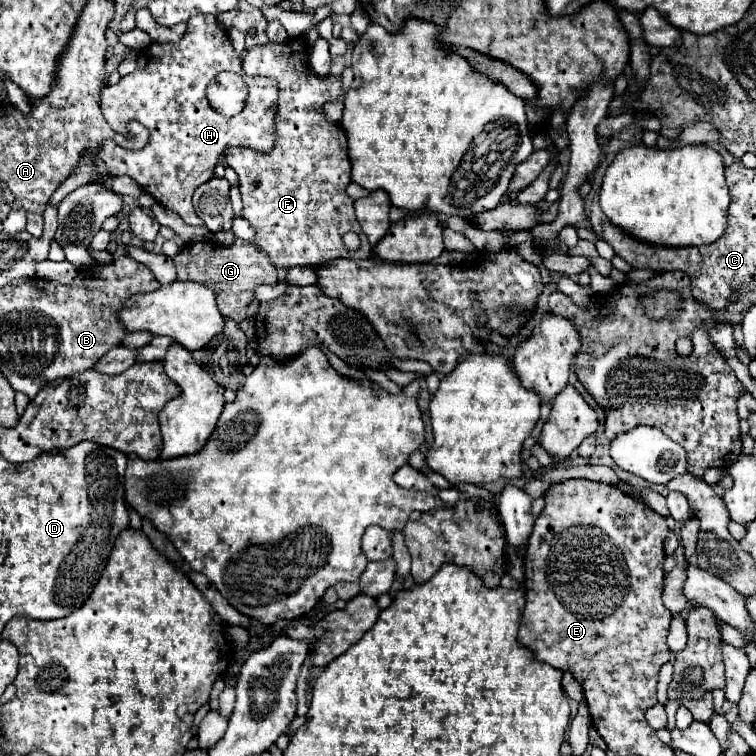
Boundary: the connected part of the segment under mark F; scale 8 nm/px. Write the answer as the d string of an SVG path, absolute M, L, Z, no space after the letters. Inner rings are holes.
M289 38L283 44L261 44L247 50L243 56L243 70L247 76L269 76L279 82L281 88L281 106L275 118L277 126L277 146L271 154L259 154L255 150L243 148L229 148L225 150L225 164L235 170L239 176L239 188L243 196L243 210L241 216L251 222L255 228L255 244L267 252L271 262L277 268L293 268L293 266L319 266L329 260L337 258L351 258L351 260L365 260L371 256L373 246L369 246L353 208L353 198L347 196L345 188L351 182L351 162L347 156L347 136L345 130L331 122L322 107L327 102L340 98L343 90L341 76L327 74L319 78L309 68L309 46L303 38ZM347 232L359 234L361 246L359 250L343 248L343 236Z

